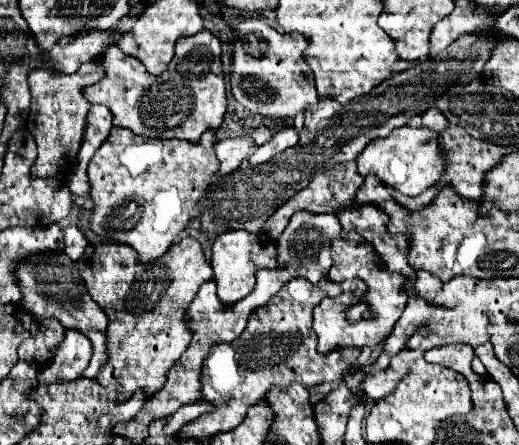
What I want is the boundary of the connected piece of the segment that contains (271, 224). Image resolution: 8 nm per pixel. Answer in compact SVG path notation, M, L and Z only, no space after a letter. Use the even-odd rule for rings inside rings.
M355 161L339 163L339 165L335 165L333 169L329 169L329 171L321 173L321 175L317 175L317 177L309 183L307 189L299 191L293 199L289 199L287 203L283 203L283 207L279 207L279 209L267 219L263 231L265 231L271 239L277 239L277 237L283 233L283 229L287 227L287 223L289 223L289 219L291 219L291 215L293 215L295 211L335 213L337 209L345 209L345 207L349 209L349 207L353 207L353 197L355 197L355 193L357 193L357 189L359 189L361 183L363 183L363 177L359 177Z

